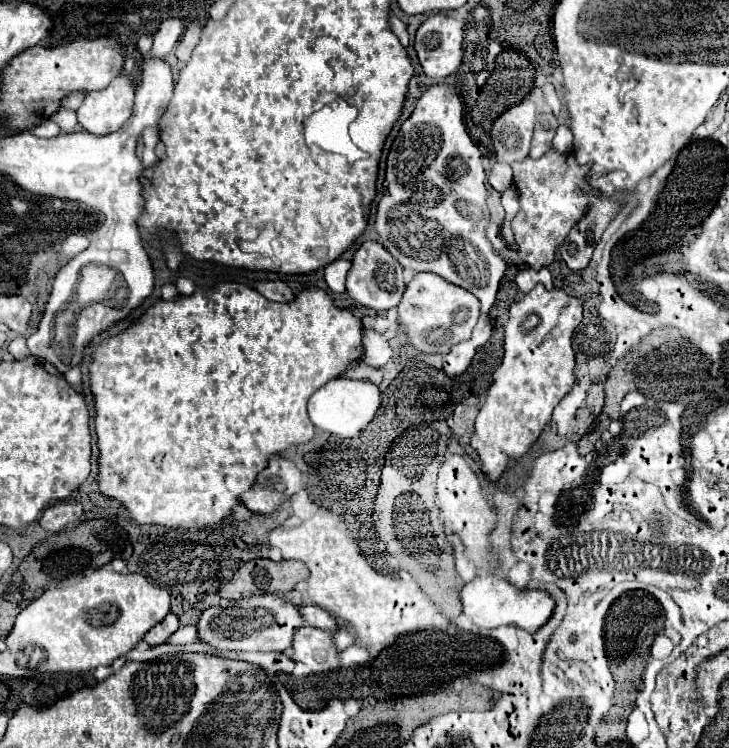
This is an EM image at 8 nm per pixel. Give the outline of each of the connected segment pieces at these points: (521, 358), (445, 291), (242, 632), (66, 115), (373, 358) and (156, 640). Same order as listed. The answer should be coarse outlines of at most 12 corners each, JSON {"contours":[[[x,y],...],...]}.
{"contours":[[[582,301],[510,307],[470,447],[496,485],[572,389]],[[418,273],[398,305],[410,343],[446,355],[470,339],[480,301]],[[280,595],[216,605],[198,621],[216,649],[286,651],[304,625]],[[58,111],[50,119],[62,133],[76,131],[76,113]],[[362,331],[364,361],[382,367],[392,359],[388,339]],[[168,613],[146,633],[150,647],[162,645],[178,629],[178,617]]]}

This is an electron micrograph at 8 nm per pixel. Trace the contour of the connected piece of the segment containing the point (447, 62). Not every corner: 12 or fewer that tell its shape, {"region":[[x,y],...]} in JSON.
{"region":[[428,17],[416,35],[424,73],[444,79],[462,63],[462,23]]}

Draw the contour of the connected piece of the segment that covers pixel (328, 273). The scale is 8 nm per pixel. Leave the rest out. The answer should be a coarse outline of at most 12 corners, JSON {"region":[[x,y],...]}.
{"region":[[350,261],[326,265],[324,277],[336,293],[346,291]]}

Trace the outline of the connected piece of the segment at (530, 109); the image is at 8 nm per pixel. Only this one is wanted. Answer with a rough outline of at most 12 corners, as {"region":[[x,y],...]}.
{"region":[[536,105],[506,109],[490,137],[498,161],[528,157]]}

